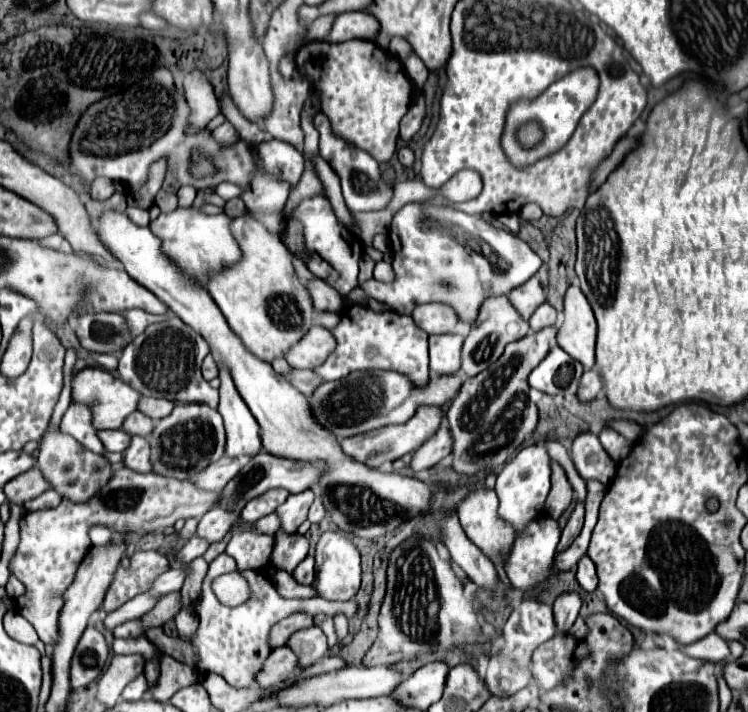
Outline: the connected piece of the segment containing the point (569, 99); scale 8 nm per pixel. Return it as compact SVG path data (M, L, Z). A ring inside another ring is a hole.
M581 67L571 71L569 75L565 75L563 79L555 81L553 85L549 85L539 97L535 99L519 99L515 103L511 103L509 111L507 111L507 119L505 119L505 129L503 129L503 137L501 137L501 147L507 155L507 159L511 161L511 165L517 167L527 167L533 165L535 161L553 155L555 151L559 151L573 135L581 115L591 107L591 103L597 97L597 87L599 87L599 77L597 71L591 67ZM529 119L537 119L543 129L545 129L545 139L531 151L525 151L519 147L519 143L515 141L515 131L521 123L529 121Z

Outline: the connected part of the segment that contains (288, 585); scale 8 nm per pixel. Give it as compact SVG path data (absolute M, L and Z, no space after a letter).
M277 569L275 573L275 587L283 597L317 597L319 595L311 585L299 585L291 573L281 569Z

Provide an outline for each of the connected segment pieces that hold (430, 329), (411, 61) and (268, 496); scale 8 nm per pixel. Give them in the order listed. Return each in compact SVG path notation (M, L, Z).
M425 303L425 305L417 305L411 313L415 325L419 329L423 329L425 333L433 335L441 335L441 333L449 333L457 323L457 315L449 305L441 305L441 303Z
M415 51L409 53L409 57L403 61L403 71L407 73L407 77L411 81L417 83L417 87L423 87L423 83L427 81L427 75L429 75L429 69L425 67L425 63L417 57Z
M269 489L267 493L251 499L243 511L241 511L241 519L243 521L257 521L269 513L273 513L277 509L277 505L281 505L285 499L289 497L287 489Z

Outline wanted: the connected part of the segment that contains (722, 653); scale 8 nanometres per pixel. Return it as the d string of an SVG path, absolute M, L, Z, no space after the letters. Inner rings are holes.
M717 633L707 635L707 639L703 637L699 643L693 643L689 647L679 647L683 653L687 653L689 657L701 659L701 661L711 661L711 663L725 663L731 659L727 641L723 637L719 637Z

